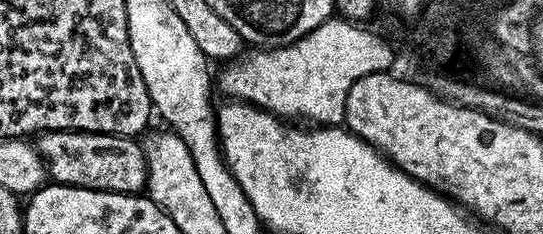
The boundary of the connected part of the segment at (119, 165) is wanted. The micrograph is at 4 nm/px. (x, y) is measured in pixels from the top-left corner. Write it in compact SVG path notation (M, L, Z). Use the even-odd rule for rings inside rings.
M46 130L35 145L48 177L62 186L141 194L147 186L145 154L140 141L119 134L88 134L82 130Z

